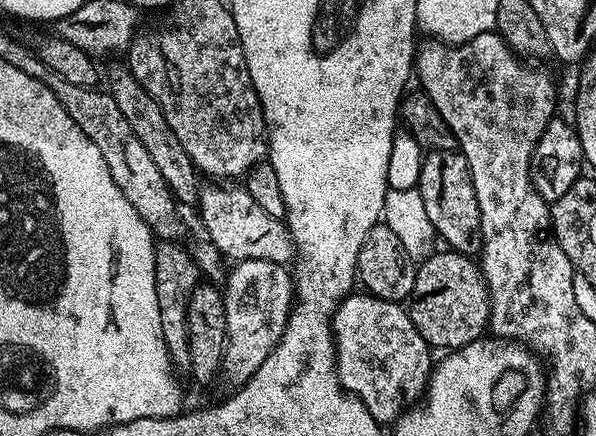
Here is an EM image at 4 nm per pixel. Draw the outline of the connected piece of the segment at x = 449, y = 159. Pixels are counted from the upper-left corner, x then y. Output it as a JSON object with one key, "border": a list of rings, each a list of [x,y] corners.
{"border":[[[429,150],[422,161],[418,190],[422,205],[426,205],[426,217],[430,217],[430,225],[434,225],[437,236],[441,240],[444,238],[451,250],[467,252],[480,230],[480,210],[466,157],[459,150]]]}

